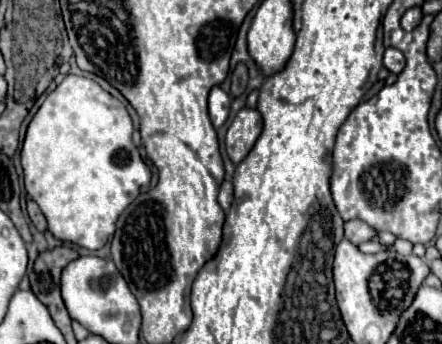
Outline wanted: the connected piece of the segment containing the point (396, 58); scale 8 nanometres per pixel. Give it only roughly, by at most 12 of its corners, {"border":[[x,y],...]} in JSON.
{"border":[[388,47],[384,67],[398,75],[406,65],[398,49]]}

